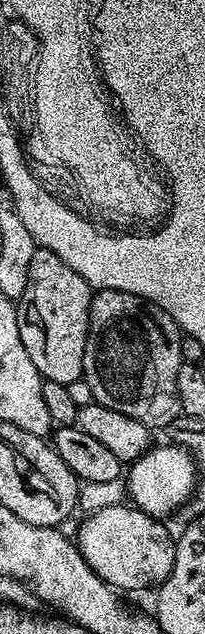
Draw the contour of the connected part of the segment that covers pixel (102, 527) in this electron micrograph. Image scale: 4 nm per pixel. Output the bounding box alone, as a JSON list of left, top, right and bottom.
[78,503,176,591]

